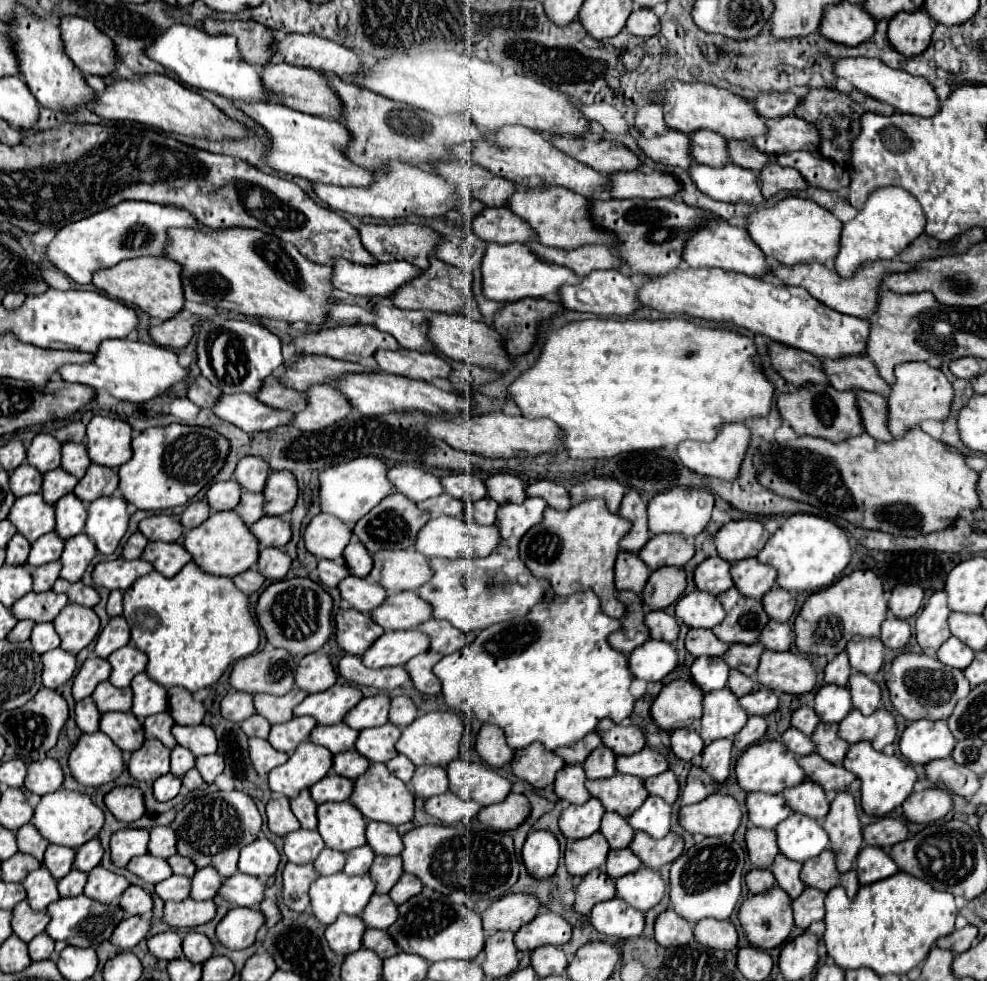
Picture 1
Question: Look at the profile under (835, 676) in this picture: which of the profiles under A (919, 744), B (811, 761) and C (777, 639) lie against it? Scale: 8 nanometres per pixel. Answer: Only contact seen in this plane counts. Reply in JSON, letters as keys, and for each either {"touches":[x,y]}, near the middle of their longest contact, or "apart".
{"A":"apart","B":"apart","C":"apart"}

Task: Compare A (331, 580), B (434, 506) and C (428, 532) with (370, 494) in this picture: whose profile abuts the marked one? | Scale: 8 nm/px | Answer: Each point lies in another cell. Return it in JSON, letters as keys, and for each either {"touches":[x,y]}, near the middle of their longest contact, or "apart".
{"A":"apart","B":"apart","C":"apart"}

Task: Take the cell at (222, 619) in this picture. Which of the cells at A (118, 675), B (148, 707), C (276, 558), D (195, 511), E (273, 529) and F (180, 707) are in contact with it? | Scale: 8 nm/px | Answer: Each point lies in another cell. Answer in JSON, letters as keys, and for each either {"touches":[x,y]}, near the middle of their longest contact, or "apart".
{"A":{"touches":[143,651]},"B":{"touches":[156,681]},"C":"apart","D":"apart","E":"apart","F":{"touches":[183,687]}}

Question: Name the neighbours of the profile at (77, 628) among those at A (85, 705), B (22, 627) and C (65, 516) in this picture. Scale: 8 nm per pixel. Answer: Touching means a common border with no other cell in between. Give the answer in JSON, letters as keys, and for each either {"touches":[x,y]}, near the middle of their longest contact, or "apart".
{"A":"apart","B":"apart","C":"apart"}

